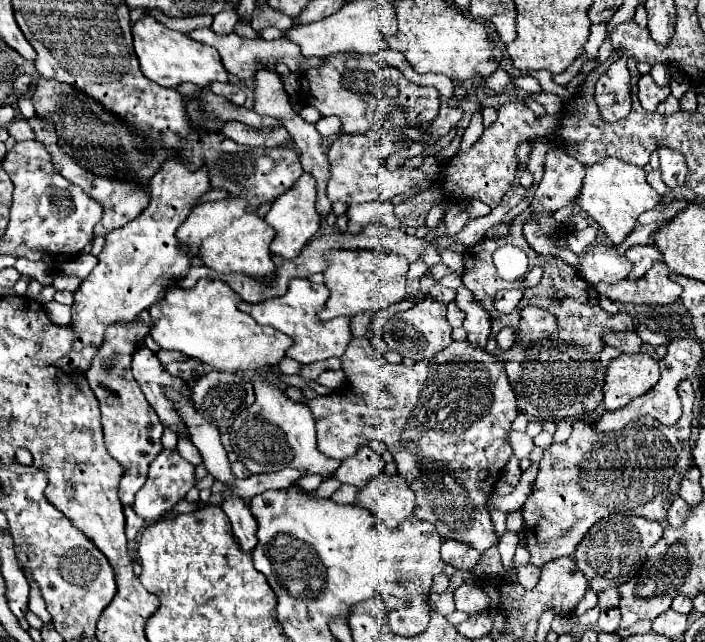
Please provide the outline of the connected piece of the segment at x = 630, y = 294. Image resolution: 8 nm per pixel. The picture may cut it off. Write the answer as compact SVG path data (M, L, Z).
M656 261L652 269L638 281L626 283L618 281L606 287L606 297L616 303L646 303L646 305L666 305L680 299L682 287L670 279L670 271L662 261Z

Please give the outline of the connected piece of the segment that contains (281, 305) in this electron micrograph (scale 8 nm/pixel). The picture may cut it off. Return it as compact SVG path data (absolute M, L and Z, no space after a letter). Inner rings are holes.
M292 279L288 285L286 295L268 299L262 303L246 303L240 301L240 311L248 313L250 317L256 319L260 325L270 325L288 337L292 337L294 345L286 351L286 355L302 365L330 359L330 357L342 357L346 345L350 343L350 317L337 317L324 323L318 319L320 307L324 307L324 301L329 297L329 290L324 283L312 283L310 279Z

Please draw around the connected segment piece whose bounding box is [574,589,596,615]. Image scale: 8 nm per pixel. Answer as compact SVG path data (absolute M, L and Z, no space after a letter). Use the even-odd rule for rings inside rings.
M588 589L586 591L586 595L582 597L582 601L578 603L578 607L576 607L576 615L582 615L584 611L588 611L588 609L592 609L592 607L596 607L596 593L592 591L592 589Z

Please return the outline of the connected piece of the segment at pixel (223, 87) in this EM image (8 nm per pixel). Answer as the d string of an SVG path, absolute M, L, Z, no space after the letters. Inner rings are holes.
M212 83L212 85L208 85L208 89L214 91L216 95L226 97L228 101L232 101L236 105L244 105L244 91L234 83Z

